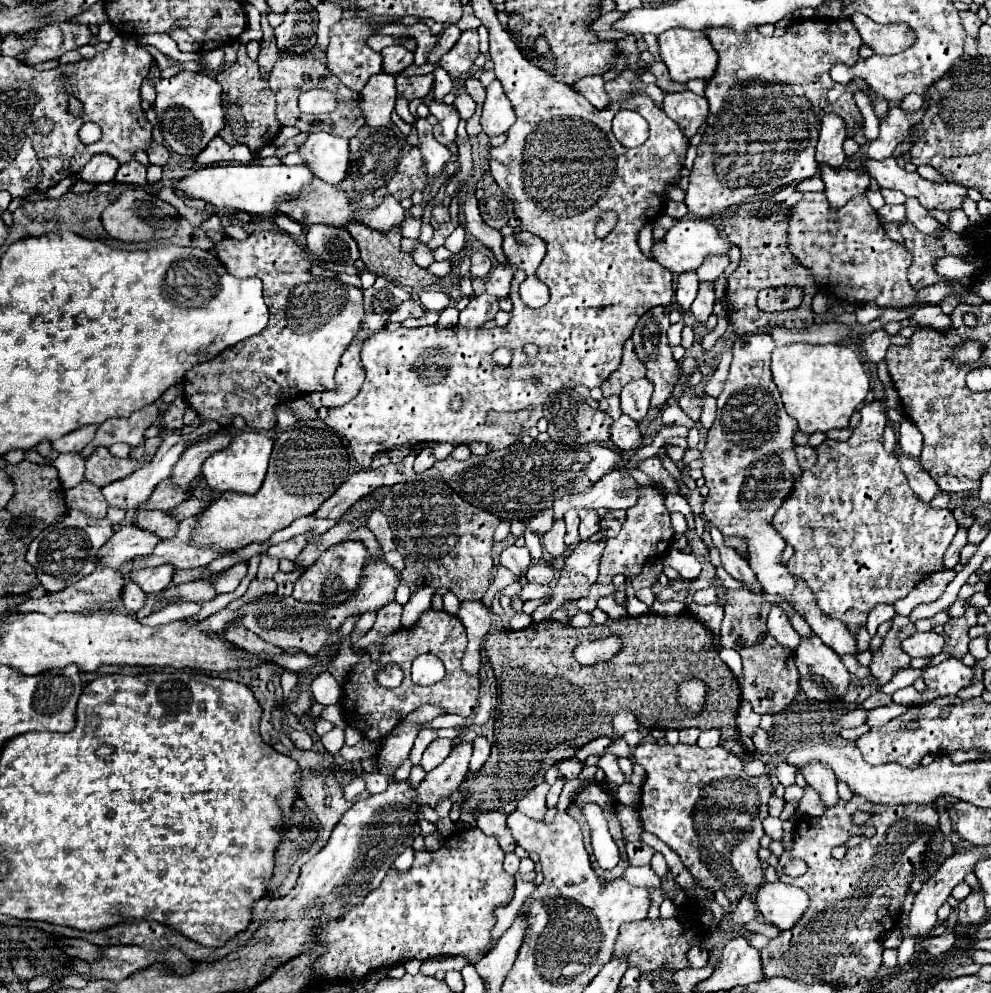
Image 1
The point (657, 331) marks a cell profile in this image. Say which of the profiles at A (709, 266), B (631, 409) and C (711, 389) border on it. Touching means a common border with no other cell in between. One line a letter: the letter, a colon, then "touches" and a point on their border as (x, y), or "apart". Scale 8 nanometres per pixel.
A: apart
B: touches (652, 390)
C: apart

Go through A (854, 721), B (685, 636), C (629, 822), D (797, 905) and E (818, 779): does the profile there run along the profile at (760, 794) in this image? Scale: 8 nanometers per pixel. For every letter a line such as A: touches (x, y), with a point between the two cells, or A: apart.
A: apart
B: touches (731, 752)
C: touches (640, 819)
D: touches (758, 888)
E: apart

